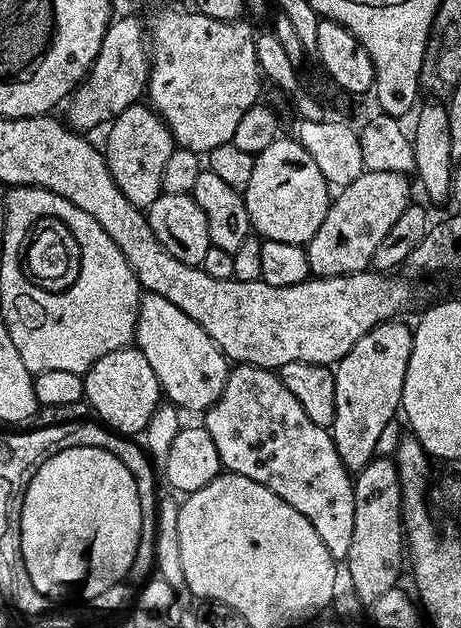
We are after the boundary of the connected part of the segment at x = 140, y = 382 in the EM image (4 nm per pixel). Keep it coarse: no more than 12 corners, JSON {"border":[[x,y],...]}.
{"border":[[134,346],[83,376],[90,411],[130,438],[161,406],[157,374]]}

